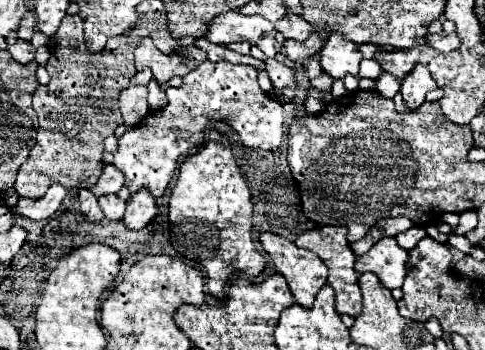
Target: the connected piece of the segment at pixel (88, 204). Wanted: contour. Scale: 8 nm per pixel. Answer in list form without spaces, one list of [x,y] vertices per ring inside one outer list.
[[[87,188],[79,190],[79,204],[81,204],[79,212],[85,214],[91,222],[99,222],[99,220],[103,220],[103,210],[99,210],[97,196],[95,196],[91,190],[87,190]]]

